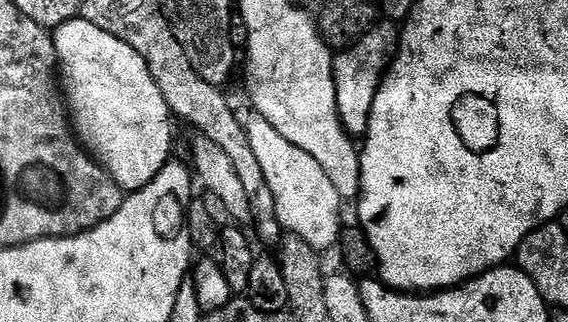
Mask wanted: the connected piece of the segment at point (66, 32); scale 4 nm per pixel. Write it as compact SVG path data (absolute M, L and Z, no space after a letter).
M80 17L56 27L52 36L57 50L59 83L67 100L67 114L81 146L109 172L122 192L132 193L146 187L170 162L174 120L143 57L139 57L127 41L119 41L119 37L111 37L111 33L103 33L99 25L91 25L91 21Z

